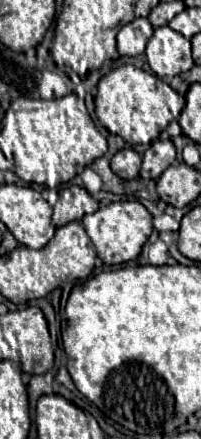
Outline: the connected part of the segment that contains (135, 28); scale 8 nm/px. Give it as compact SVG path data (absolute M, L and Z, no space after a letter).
M133 19L117 33L117 51L120 56L133 57L145 53L145 45L153 35L149 19Z

